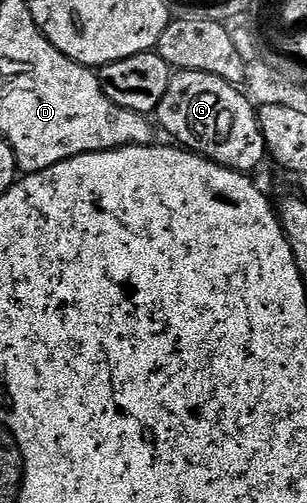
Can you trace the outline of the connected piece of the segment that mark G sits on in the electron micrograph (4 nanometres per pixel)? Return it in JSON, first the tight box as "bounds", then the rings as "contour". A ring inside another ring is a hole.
{"bounds":[155,72,266,173],"contour":[[[177,72],[169,81],[163,102],[159,102],[155,120],[174,136],[172,139],[180,147],[236,172],[256,173],[261,159],[266,159],[257,108],[238,85],[223,82],[223,78],[202,72]]]}

